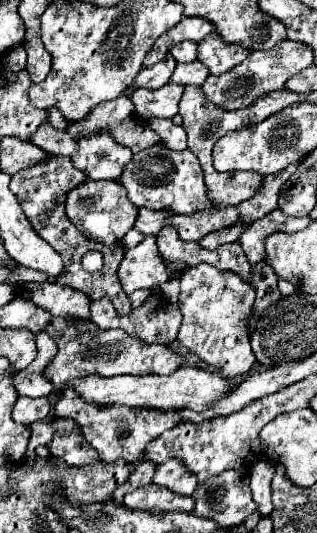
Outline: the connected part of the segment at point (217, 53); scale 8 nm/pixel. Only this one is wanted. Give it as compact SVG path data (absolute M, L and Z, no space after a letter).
M218 31L210 33L198 43L198 61L206 63L212 75L222 75L242 63L252 51L244 45L230 45L218 37Z

